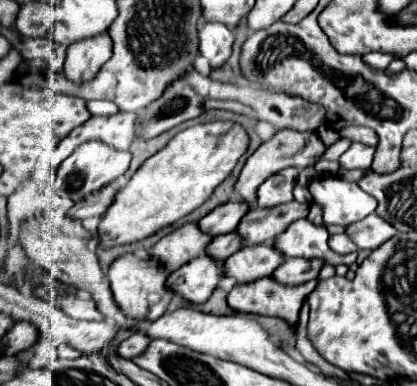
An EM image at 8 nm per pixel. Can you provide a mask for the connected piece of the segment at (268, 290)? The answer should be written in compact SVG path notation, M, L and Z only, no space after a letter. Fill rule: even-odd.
M261 278L251 284L237 284L227 294L227 304L239 314L279 316L297 332L301 302L315 289L318 281L315 279L299 286L283 286L273 278Z

